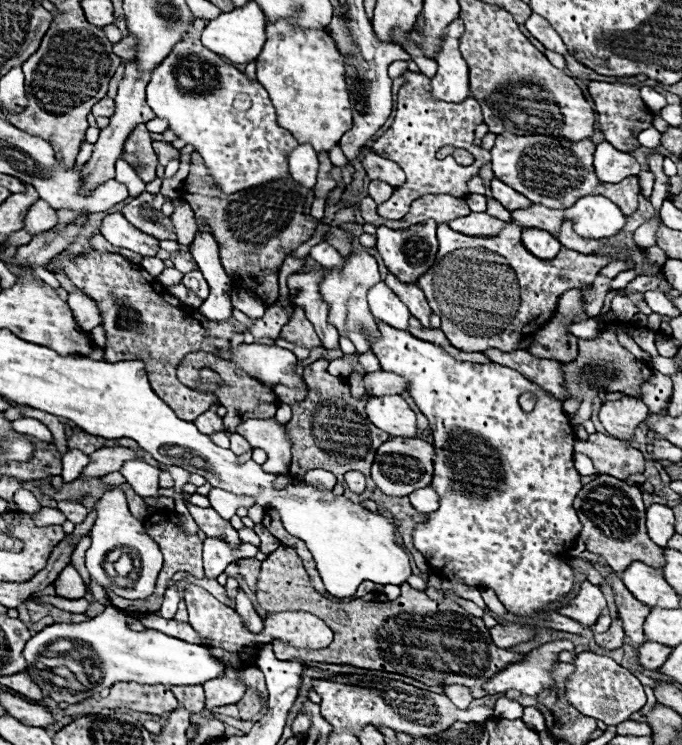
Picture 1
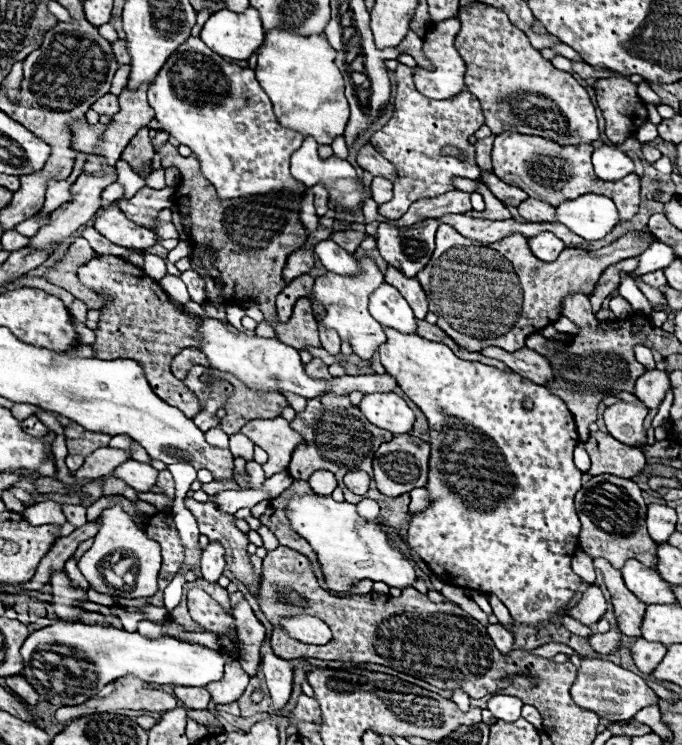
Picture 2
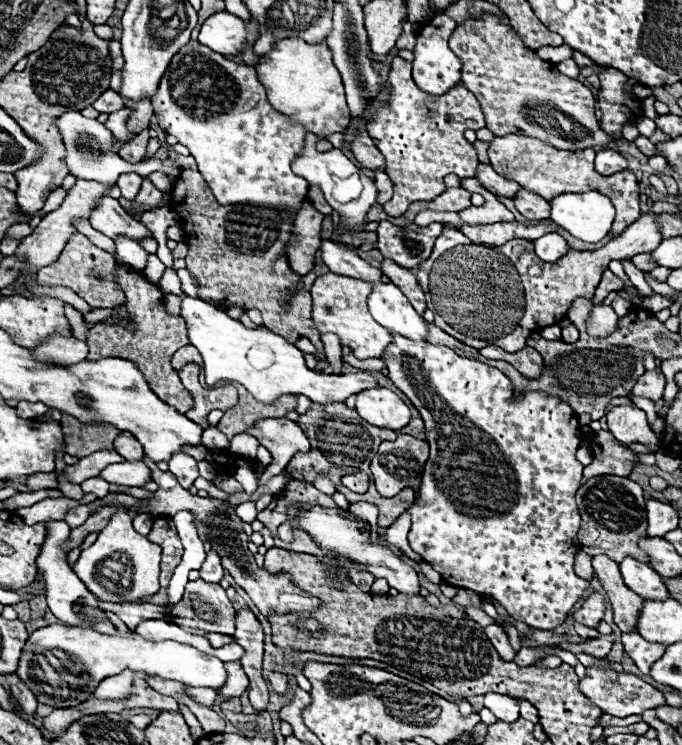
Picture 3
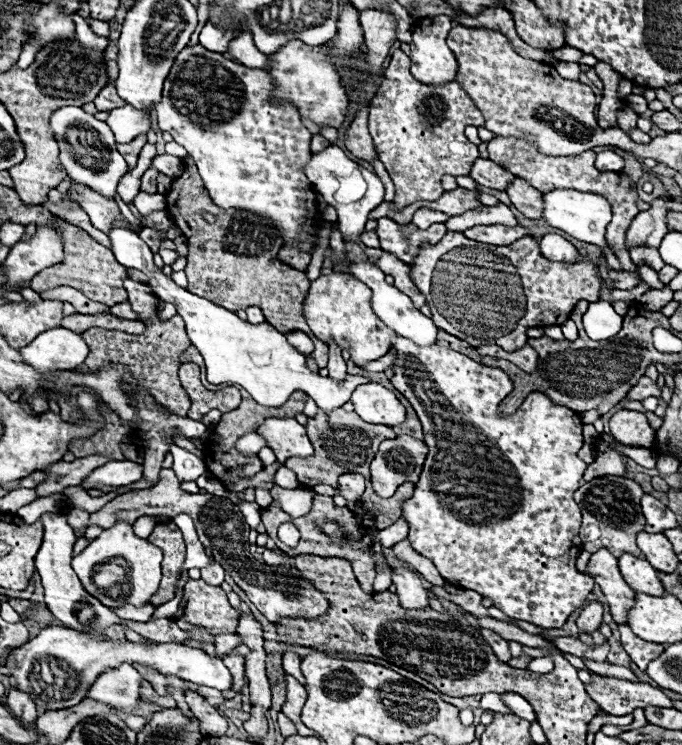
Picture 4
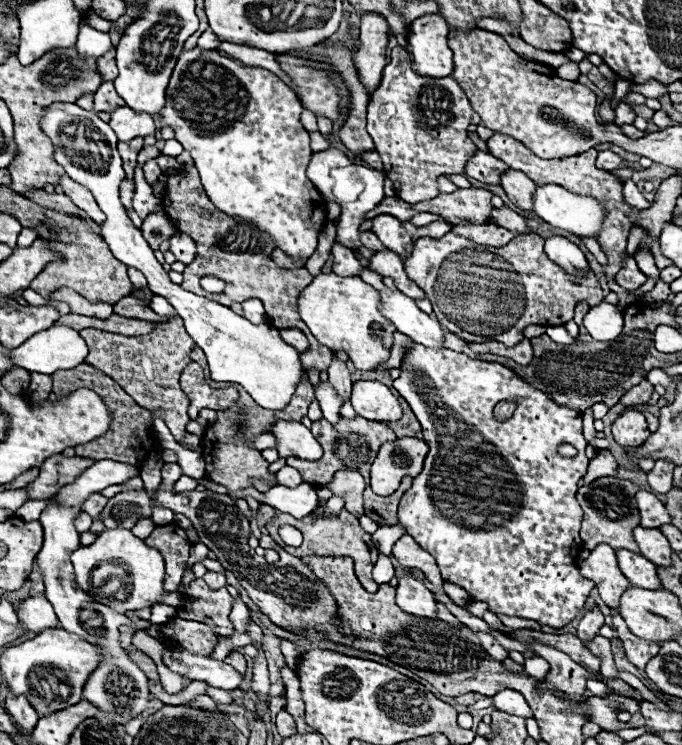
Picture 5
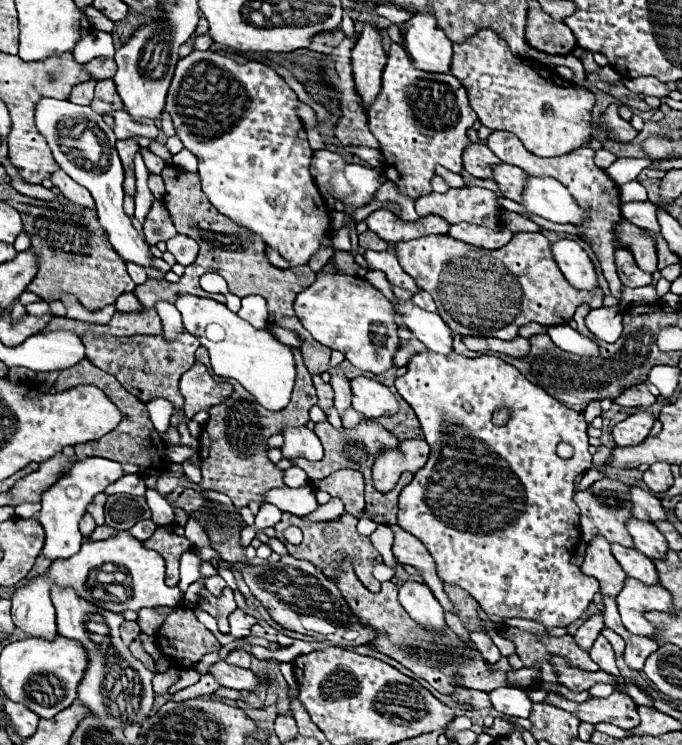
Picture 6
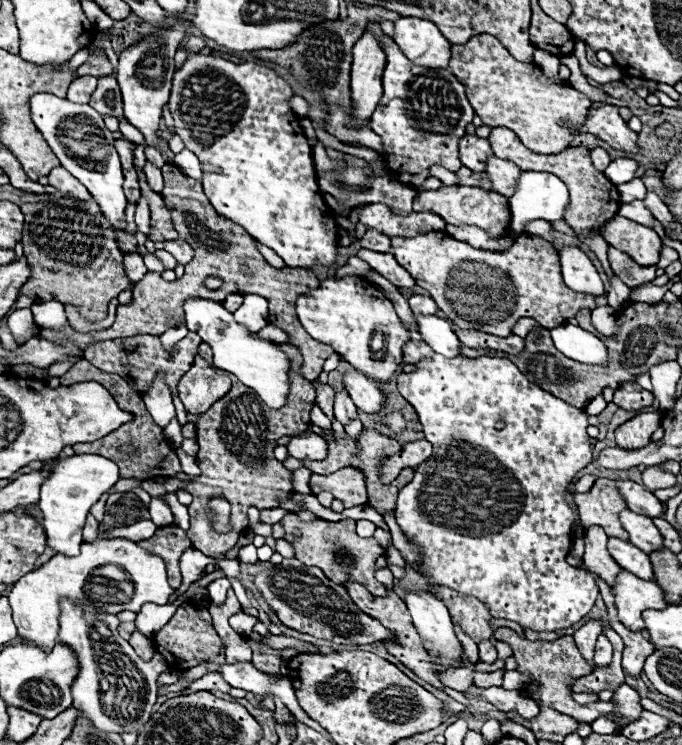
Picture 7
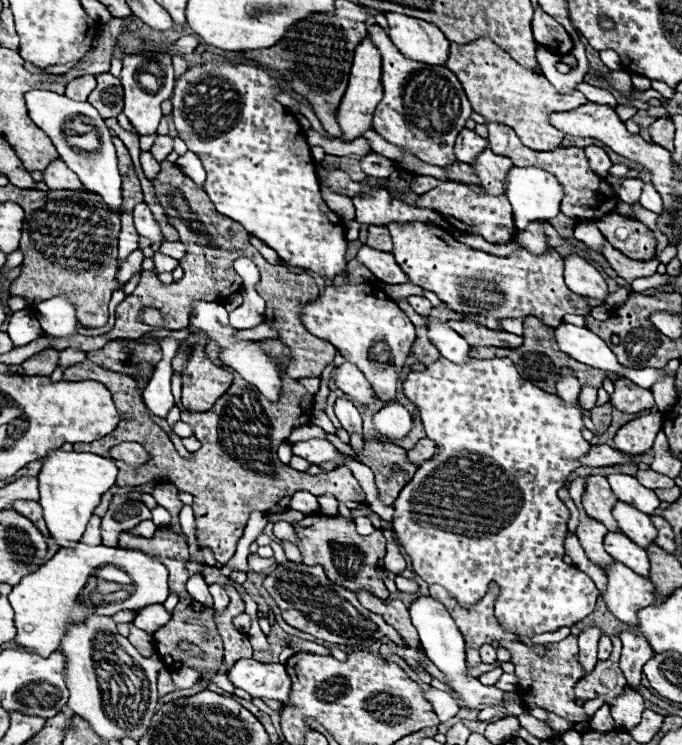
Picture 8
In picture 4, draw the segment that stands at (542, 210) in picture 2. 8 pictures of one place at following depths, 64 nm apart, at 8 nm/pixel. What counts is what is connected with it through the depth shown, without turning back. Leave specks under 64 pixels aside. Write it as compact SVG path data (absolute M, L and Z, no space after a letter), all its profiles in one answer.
M514 178L514 182L508 188L508 196L512 200L512 204L530 220L538 220L542 218L542 202L540 202L540 192L534 190L532 186L528 186L522 178Z

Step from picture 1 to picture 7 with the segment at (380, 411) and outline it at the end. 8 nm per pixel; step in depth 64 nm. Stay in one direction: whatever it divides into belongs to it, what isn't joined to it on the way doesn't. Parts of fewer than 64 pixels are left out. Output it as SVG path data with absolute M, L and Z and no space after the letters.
M348 372L344 376L344 386L354 400L356 408L366 414L378 414L386 406L386 396L380 384L366 378L360 372Z

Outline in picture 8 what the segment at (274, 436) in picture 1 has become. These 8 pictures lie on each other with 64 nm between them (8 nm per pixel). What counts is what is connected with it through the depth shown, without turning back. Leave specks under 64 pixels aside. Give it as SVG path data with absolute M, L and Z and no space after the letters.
M310 438L310 440L302 440L302 442L294 442L292 454L308 460L310 464L328 462L332 458L338 460L336 448L328 440L322 440L322 438Z

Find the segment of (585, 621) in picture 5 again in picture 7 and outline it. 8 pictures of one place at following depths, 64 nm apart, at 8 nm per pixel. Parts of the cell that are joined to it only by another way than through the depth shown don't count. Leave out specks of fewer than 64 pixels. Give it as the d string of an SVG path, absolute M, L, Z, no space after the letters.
M590 620L586 622L580 630L574 632L574 640L576 640L576 646L578 650L584 654L584 658L592 662L592 656L594 656L594 646L596 646L596 638L602 634L602 622L600 620Z

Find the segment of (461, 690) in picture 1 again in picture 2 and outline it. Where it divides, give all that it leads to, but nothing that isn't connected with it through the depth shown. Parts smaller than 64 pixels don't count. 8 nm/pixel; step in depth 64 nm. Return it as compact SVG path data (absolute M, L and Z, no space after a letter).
M454 688L454 690L452 690L452 700L456 702L458 708L463 712L468 712L470 710L469 696L462 688Z

